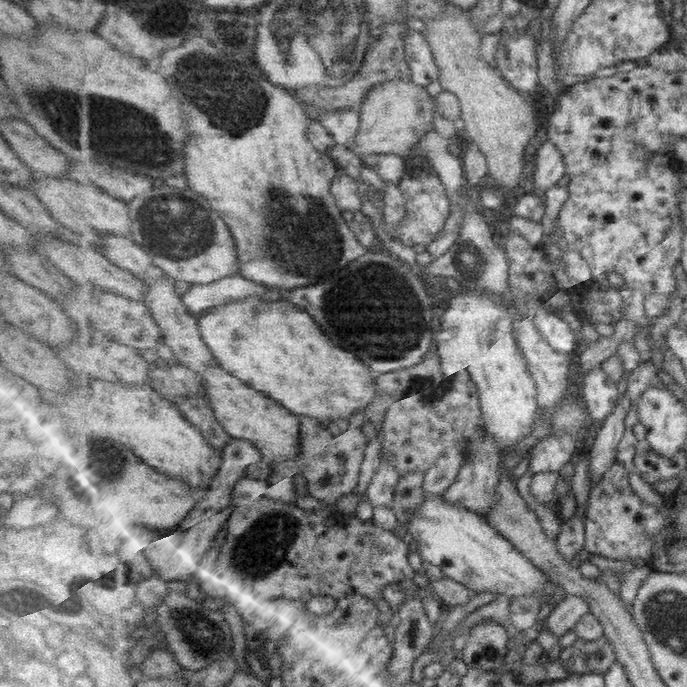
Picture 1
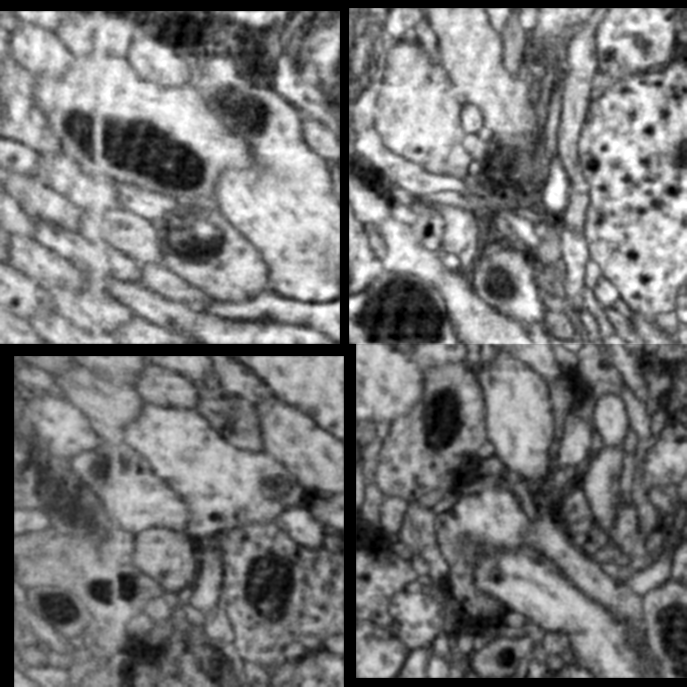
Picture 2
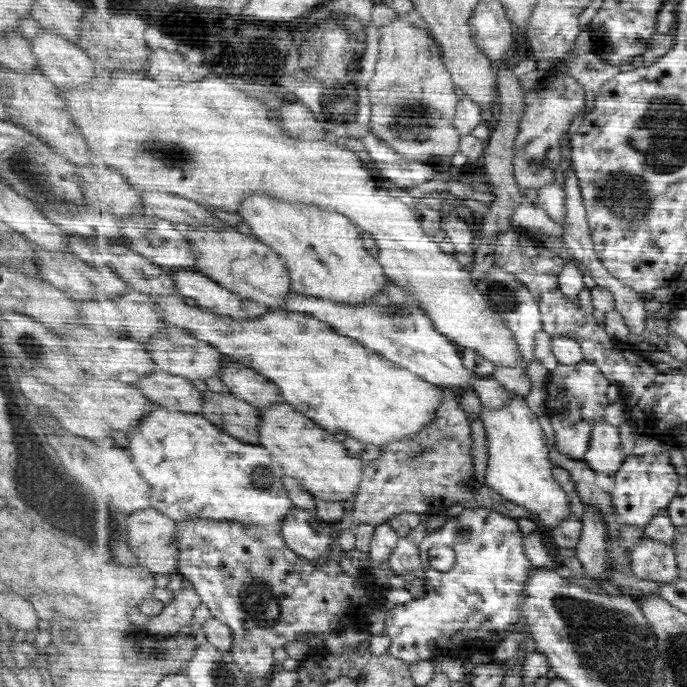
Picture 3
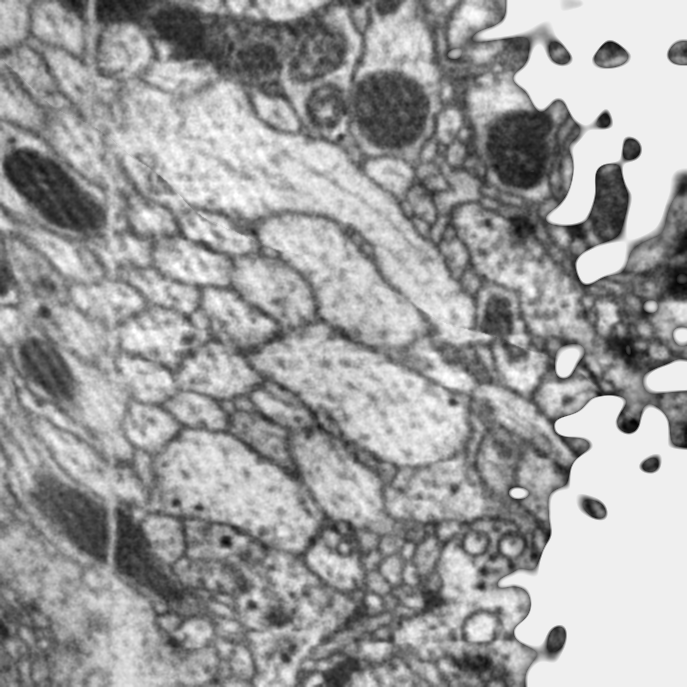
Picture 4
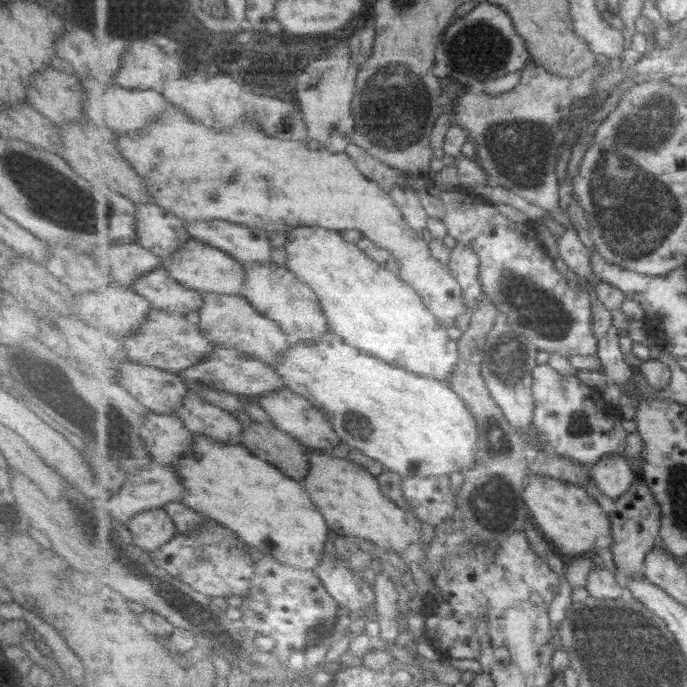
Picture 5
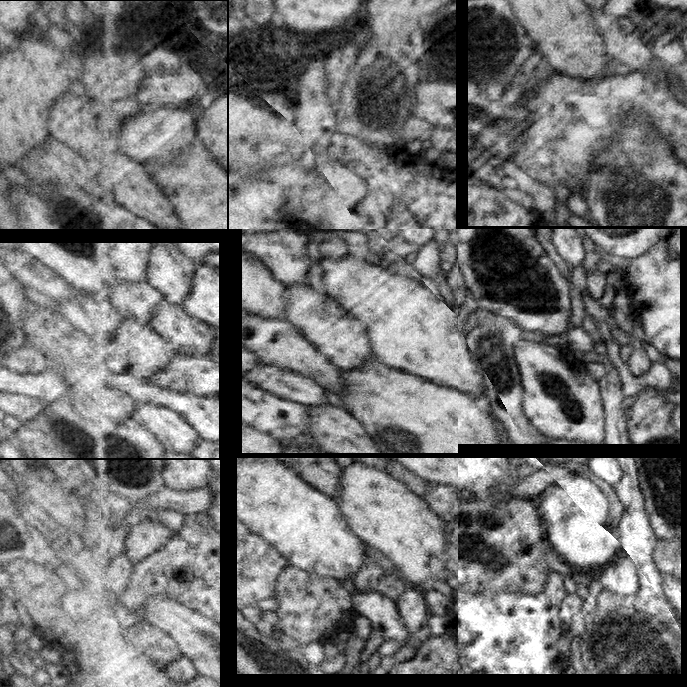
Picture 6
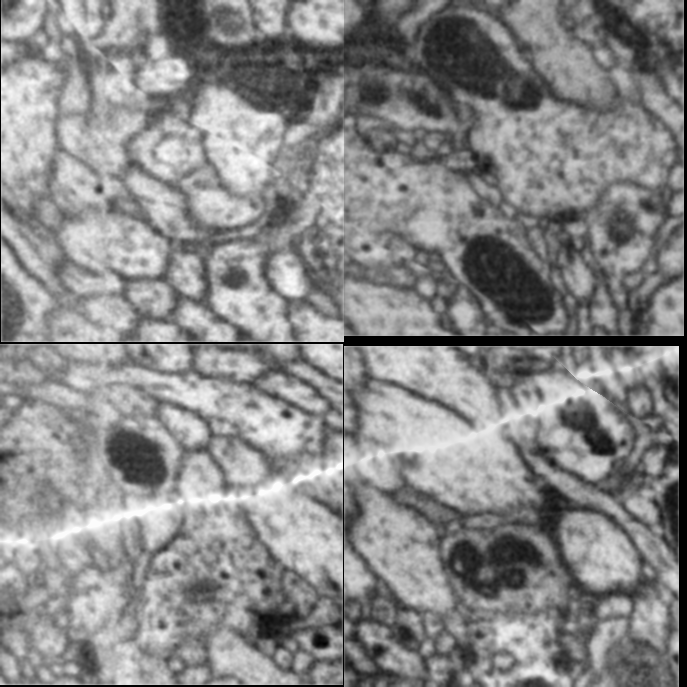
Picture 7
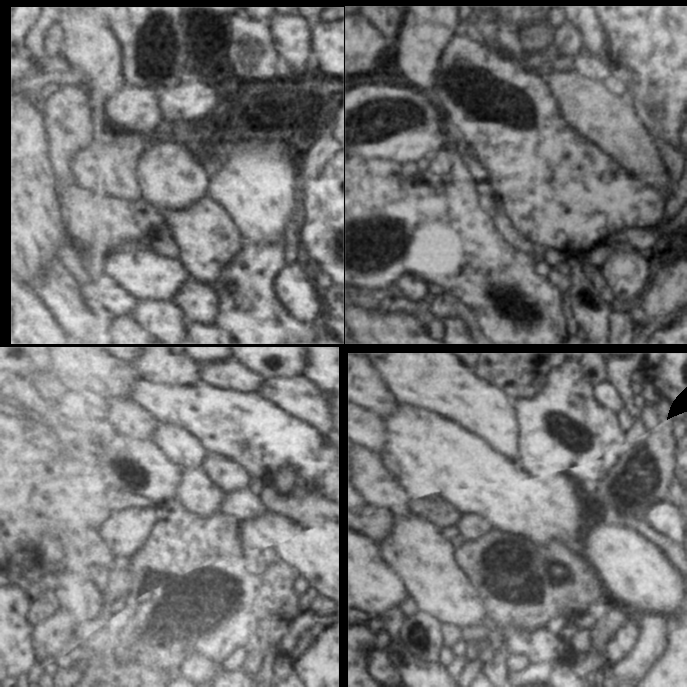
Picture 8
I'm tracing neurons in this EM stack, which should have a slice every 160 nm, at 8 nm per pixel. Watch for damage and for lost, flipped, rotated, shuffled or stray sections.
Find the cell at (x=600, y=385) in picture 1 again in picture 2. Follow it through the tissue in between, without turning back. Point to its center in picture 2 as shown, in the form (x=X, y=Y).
(x=612, y=417)

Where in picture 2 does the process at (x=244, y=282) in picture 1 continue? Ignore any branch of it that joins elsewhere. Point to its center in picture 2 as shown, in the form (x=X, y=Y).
(x=403, y=320)

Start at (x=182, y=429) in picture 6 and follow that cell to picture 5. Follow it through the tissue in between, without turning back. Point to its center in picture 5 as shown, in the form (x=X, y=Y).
(x=164, y=392)

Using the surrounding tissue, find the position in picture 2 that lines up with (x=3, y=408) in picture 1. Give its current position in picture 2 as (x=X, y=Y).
(x=18, y=411)

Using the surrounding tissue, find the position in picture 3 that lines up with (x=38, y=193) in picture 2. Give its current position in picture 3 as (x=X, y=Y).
(x=42, y=182)

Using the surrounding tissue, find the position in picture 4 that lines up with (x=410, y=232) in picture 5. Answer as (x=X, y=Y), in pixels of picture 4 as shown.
(x=400, y=226)

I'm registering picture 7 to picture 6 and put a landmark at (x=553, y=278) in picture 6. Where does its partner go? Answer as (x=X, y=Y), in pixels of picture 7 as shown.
(x=551, y=291)

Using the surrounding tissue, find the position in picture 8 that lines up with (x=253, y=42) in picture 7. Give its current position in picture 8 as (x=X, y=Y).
(x=264, y=61)

